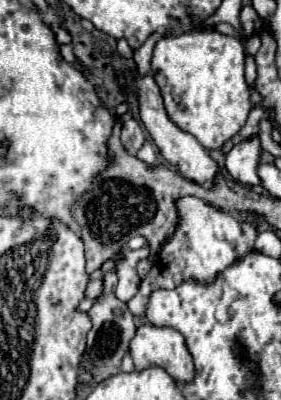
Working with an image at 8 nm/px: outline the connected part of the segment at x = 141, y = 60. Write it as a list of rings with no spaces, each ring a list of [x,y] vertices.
[[[159,33],[152,34],[145,43],[134,51],[133,59],[136,71],[140,76],[144,76],[151,71],[151,59],[155,44],[162,38]]]

